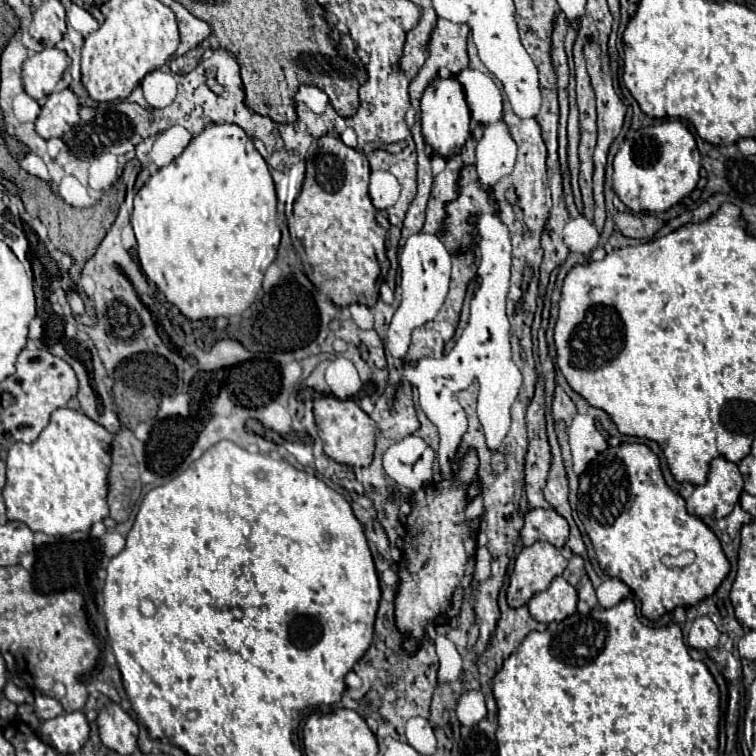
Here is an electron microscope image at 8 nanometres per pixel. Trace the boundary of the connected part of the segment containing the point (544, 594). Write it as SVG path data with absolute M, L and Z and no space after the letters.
M555 577L545 591L539 591L529 599L527 607L541 623L563 621L577 611L577 591L563 577Z

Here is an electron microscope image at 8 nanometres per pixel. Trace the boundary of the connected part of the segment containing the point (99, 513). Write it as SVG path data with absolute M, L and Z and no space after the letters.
M61 407L51 413L49 425L33 443L15 443L7 457L7 483L3 499L9 521L23 521L31 531L45 535L69 535L75 531L89 531L93 523L109 515L107 505L107 473L111 467L111 433L89 419L87 415Z

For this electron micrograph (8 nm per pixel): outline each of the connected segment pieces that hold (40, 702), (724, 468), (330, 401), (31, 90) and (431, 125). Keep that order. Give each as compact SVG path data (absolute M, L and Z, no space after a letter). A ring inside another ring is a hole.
M35 695L33 707L41 721L53 719L63 713L63 705L55 697L49 697L49 695Z
M717 457L711 461L707 483L697 485L693 495L687 499L687 511L695 517L721 519L729 515L739 501L743 491L743 477L737 463Z
M333 395L319 397L315 401L313 413L315 413L315 423L317 423L317 429L319 429L319 437L323 441L323 449L333 461L349 465L349 467L371 465L377 425L353 399L337 399Z
M43 49L25 59L21 65L21 81L25 93L35 101L45 101L49 93L60 91L57 84L69 67L71 59L61 49Z
M455 77L435 79L423 93L421 99L421 125L423 125L423 139L431 147L433 155L443 159L451 159L459 153L459 149L469 139L469 109L463 95L463 89Z

